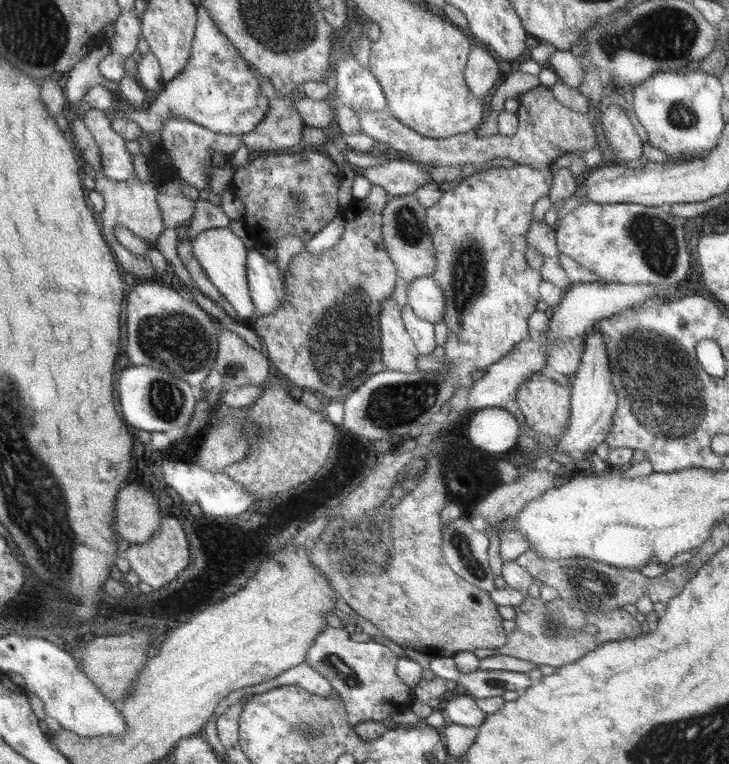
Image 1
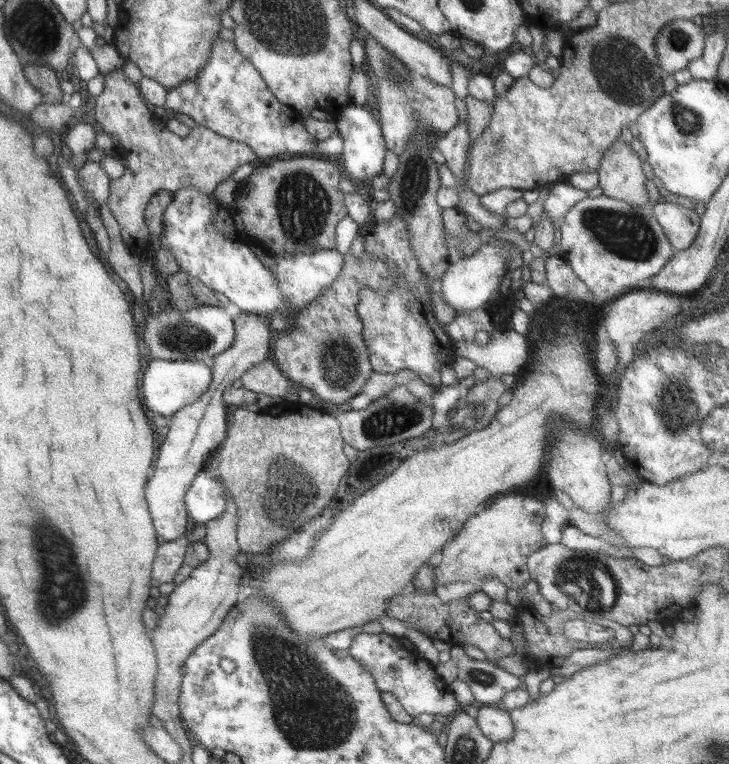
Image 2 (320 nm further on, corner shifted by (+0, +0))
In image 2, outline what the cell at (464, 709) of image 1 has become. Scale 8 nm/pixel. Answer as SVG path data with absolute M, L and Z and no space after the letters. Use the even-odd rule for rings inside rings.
M478 705L478 726L493 742L506 742L514 736L514 725L509 711L498 706Z

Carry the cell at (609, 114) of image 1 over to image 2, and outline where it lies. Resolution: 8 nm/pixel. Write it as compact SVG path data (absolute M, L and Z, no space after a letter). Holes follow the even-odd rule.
M621 137L603 154L597 173L604 195L633 206L651 204L644 184L649 172L636 151Z

